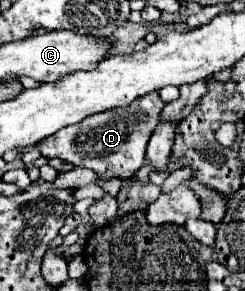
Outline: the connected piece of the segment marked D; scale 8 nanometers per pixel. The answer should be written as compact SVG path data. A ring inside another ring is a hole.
M151 92L149 96L133 100L133 104L125 108L99 112L97 116L81 120L79 124L65 126L53 136L41 140L37 148L45 158L59 158L73 166L93 170L99 176L99 180L131 180L137 174L137 170L145 164L145 148L155 126L159 124L159 114L163 106L165 102L159 98L159 92Z

